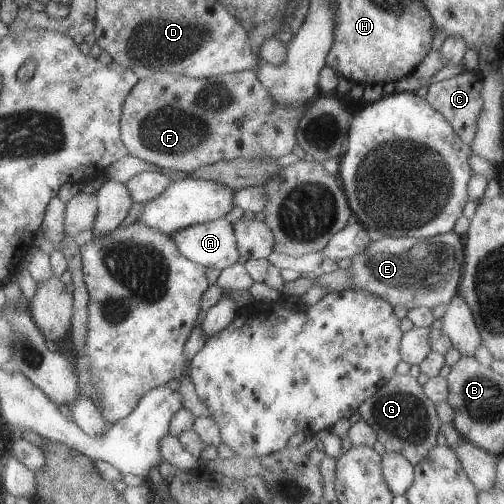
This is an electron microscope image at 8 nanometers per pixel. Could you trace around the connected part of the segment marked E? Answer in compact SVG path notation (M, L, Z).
M452 230L427 238L384 236L350 258L349 286L353 290L367 290L393 307L403 306L407 311L417 307L432 309L446 305L458 294L463 255L462 237Z

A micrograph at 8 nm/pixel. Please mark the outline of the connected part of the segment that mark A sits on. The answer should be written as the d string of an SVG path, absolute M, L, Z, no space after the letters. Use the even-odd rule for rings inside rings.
M224 217L175 230L171 240L179 254L205 268L222 271L239 256L233 228Z

